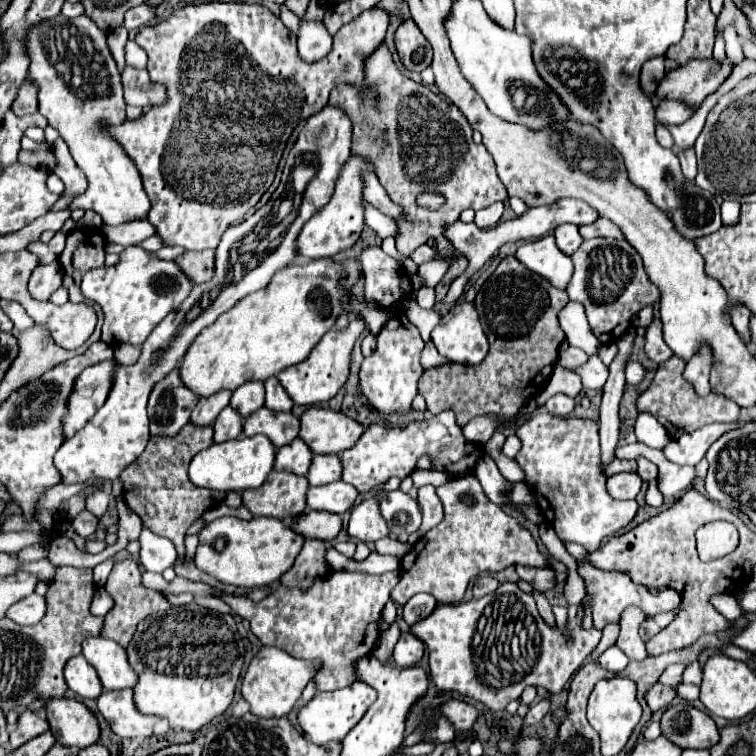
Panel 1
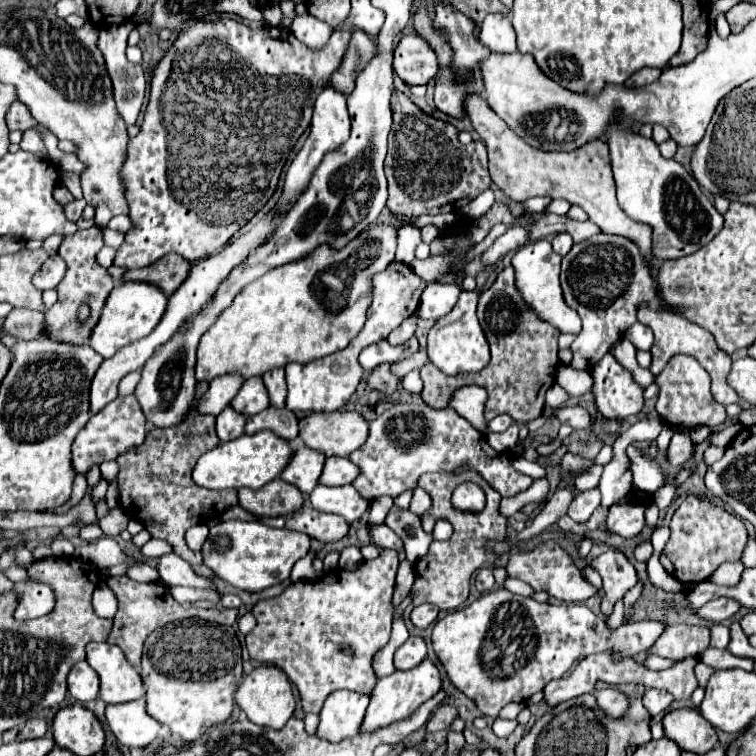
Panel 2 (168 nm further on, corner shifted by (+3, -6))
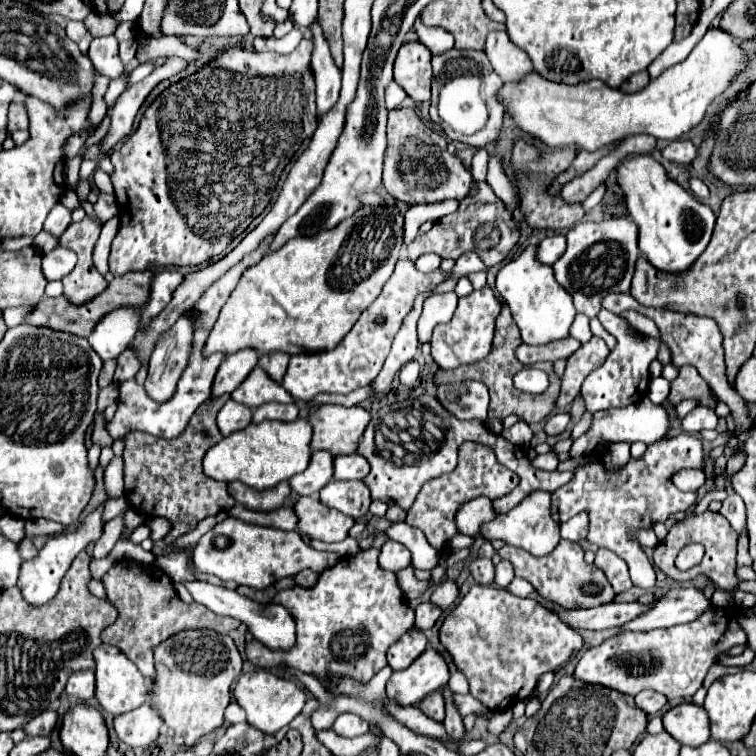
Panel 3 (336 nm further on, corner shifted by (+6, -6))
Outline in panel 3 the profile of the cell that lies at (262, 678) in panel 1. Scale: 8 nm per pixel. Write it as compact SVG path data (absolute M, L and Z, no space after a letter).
M261 668L246 672L238 680L238 684L234 688L234 698L246 710L248 722L266 734L274 734L280 728L284 728L286 724L290 724L292 718L300 714L304 700L306 700L304 692L298 690L292 680L284 680L274 672Z

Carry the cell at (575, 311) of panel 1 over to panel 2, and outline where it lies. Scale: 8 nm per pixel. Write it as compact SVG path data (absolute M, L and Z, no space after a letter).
M537 240L521 246L517 254L511 258L511 266L515 270L515 286L523 296L523 302L527 304L529 310L537 314L537 318L553 324L559 328L563 334L579 334L581 330L581 318L563 302L563 292L559 286L559 266L561 266L561 256L551 250L549 240Z

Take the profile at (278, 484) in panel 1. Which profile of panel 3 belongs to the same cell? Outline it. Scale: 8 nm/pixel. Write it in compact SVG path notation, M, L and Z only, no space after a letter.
M232 482L228 484L228 492L232 498L246 506L248 510L258 510L258 512L272 512L280 506L284 506L286 498L290 496L290 486L288 482L280 482L268 490L252 490L250 486L244 486L242 482Z

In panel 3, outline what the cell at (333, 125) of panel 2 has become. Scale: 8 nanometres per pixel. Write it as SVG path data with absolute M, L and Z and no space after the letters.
M318 22L312 24L312 34L316 42L316 52L312 54L312 70L316 78L316 106L318 106L318 118L322 118L324 114L328 114L328 110L334 108L334 104L340 98L342 74L330 56L328 42L324 40Z

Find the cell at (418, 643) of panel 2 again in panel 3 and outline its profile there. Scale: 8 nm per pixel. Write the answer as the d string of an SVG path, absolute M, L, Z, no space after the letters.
M408 630L398 642L394 642L388 650L388 666L392 670L402 670L412 664L426 650L426 636L420 630Z

